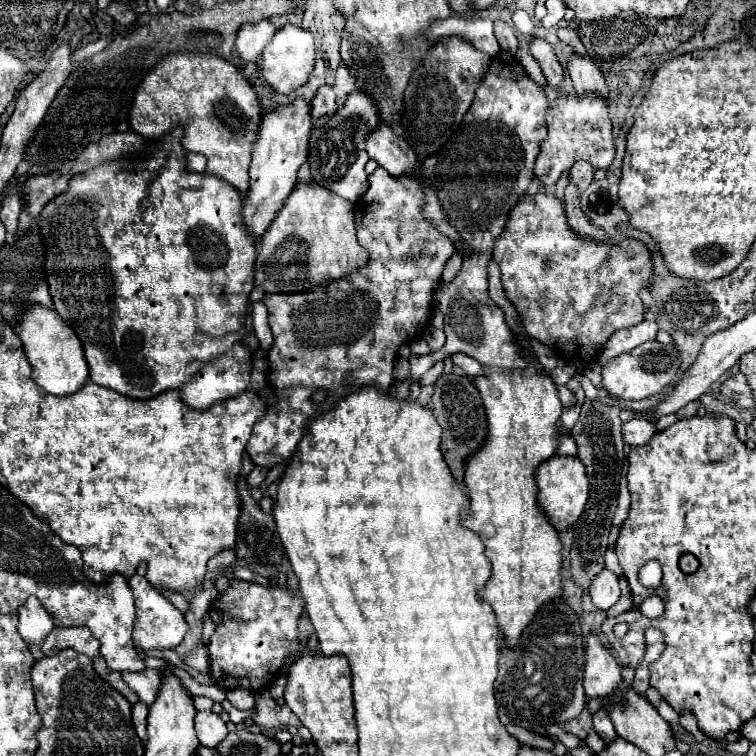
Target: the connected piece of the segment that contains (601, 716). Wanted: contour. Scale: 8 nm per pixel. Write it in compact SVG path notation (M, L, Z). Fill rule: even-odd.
M606 706L606 708L600 708L598 712L594 712L594 714L592 714L594 730L596 730L596 732L598 732L598 736L604 740L604 744L610 744L610 740L618 738L616 730L614 730L614 726L612 726L610 718L608 718L608 710L610 710L610 708Z

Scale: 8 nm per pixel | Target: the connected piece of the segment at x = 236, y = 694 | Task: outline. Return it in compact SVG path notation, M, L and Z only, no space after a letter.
M244 688L228 690L228 692L226 692L226 698L228 698L232 706L236 706L238 710L252 710L252 706L255 704L254 694Z

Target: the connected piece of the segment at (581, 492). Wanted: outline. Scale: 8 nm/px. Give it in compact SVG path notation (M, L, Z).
M554 454L544 464L540 464L540 468L536 472L536 484L538 484L538 490L540 490L538 492L540 508L544 508L546 516L550 518L550 522L554 524L554 528L558 532L568 530L580 518L580 514L584 512L584 506L586 506L588 494L590 494L584 464L576 456L558 456L558 454Z

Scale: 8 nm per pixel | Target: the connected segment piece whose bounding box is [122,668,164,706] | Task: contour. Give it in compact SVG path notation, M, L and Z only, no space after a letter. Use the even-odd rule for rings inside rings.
M146 668L142 672L124 672L122 678L138 694L138 698L150 706L158 696L160 684L164 680L164 672Z

